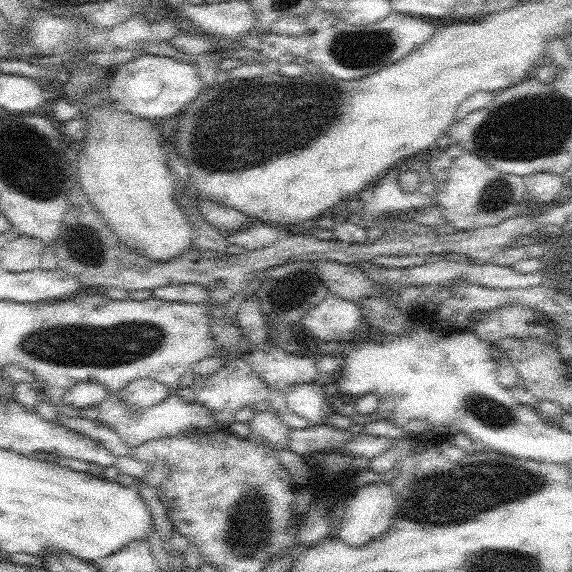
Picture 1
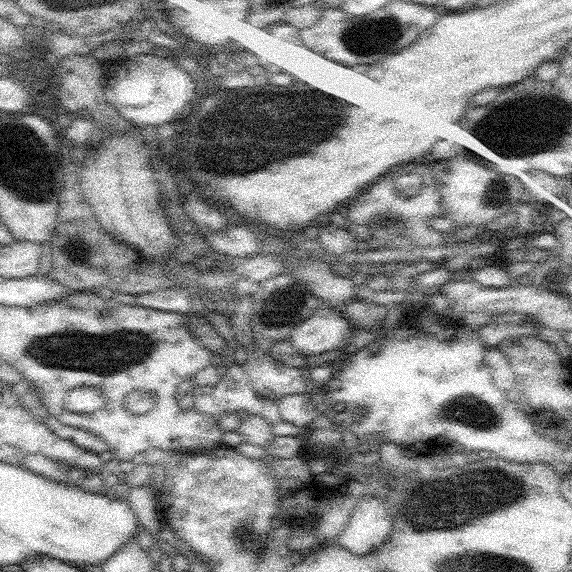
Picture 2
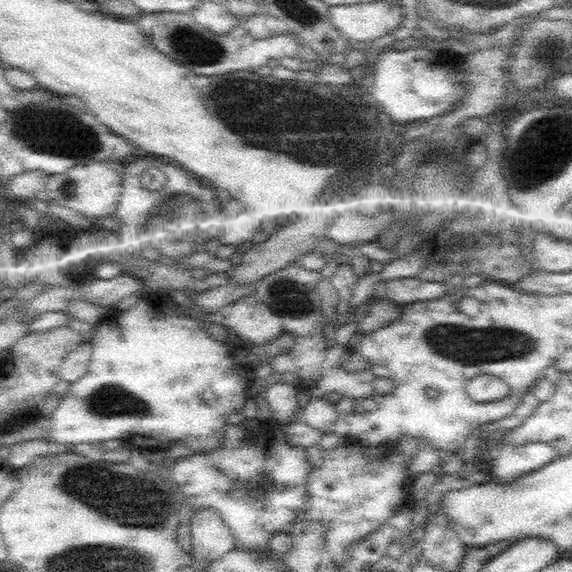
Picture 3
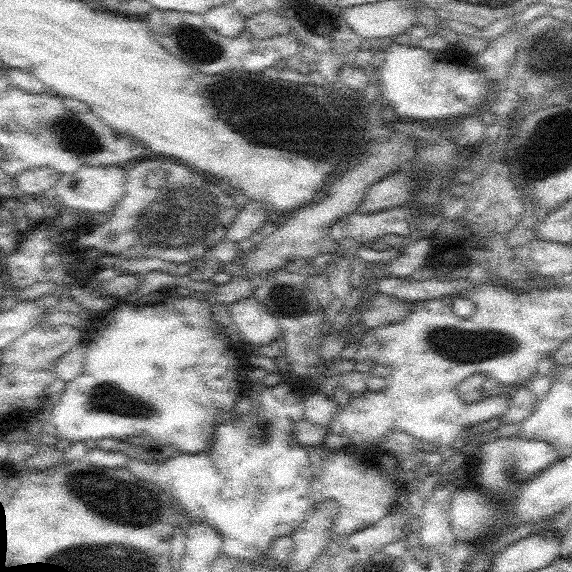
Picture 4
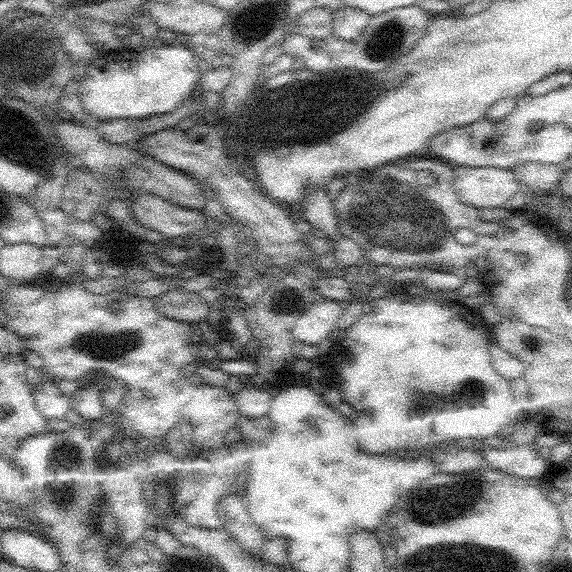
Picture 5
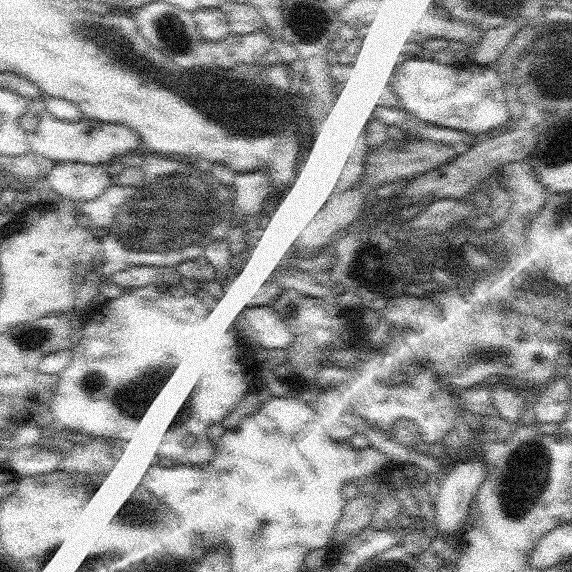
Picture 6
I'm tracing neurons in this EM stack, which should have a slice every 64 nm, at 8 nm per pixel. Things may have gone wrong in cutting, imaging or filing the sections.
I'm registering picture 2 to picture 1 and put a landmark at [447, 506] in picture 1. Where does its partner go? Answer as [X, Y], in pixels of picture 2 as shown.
[444, 510]

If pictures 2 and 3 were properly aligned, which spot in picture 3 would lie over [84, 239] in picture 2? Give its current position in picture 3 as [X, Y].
[488, 231]

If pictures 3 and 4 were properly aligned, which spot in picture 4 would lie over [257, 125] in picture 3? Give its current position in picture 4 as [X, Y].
[263, 125]

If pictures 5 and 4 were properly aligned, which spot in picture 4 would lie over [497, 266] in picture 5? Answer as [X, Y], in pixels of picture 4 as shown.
[80, 267]

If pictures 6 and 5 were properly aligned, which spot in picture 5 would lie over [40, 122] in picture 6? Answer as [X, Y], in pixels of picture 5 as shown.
[524, 124]

